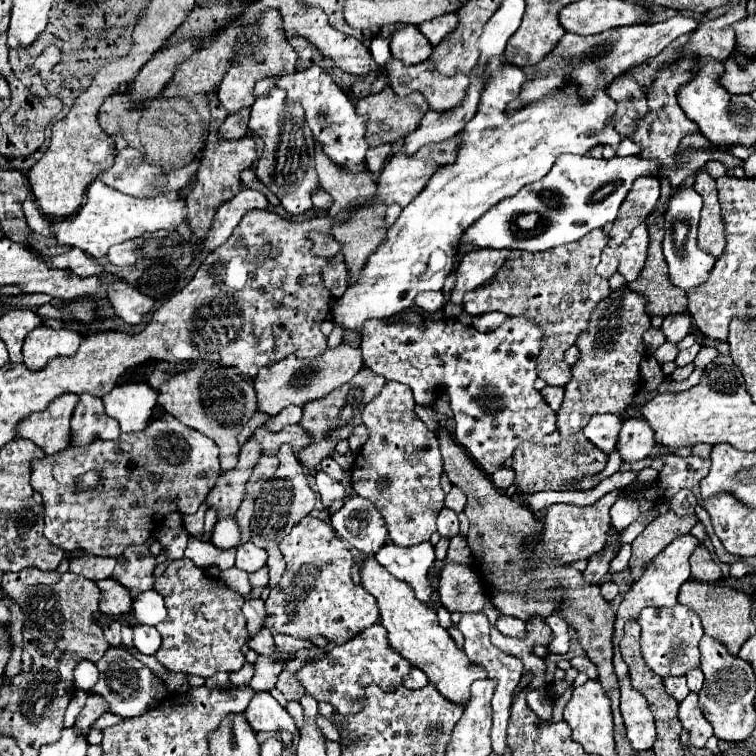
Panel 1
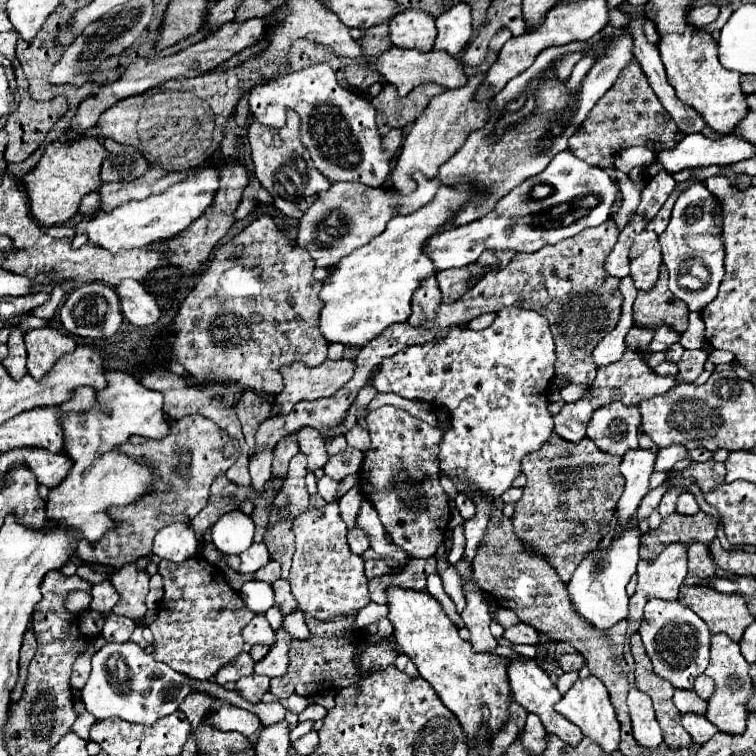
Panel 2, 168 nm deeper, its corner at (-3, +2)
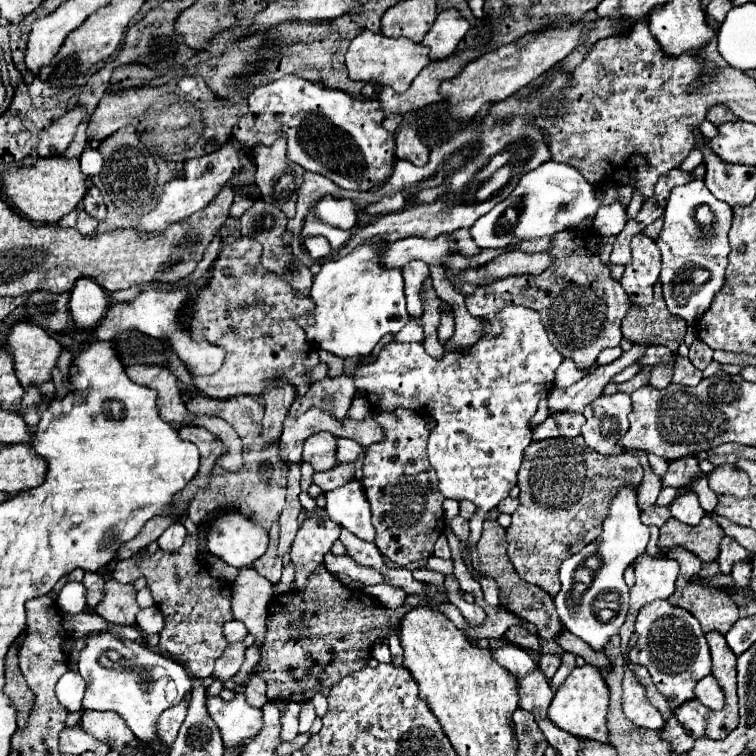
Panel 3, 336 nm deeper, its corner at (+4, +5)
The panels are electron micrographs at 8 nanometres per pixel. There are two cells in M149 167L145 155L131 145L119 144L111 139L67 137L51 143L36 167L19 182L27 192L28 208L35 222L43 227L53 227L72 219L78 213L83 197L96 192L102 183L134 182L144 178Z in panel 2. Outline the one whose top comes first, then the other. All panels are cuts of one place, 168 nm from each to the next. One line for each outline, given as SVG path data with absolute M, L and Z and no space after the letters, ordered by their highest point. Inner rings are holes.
M67 137L51 143L36 167L19 181L27 192L28 208L35 222L43 227L53 227L72 219L78 213L83 197L96 192L101 186L101 166L107 156L108 152L100 138Z
M111 139L102 142L108 152L107 159L104 159L101 166L102 183L130 183L144 178L150 163L138 148Z

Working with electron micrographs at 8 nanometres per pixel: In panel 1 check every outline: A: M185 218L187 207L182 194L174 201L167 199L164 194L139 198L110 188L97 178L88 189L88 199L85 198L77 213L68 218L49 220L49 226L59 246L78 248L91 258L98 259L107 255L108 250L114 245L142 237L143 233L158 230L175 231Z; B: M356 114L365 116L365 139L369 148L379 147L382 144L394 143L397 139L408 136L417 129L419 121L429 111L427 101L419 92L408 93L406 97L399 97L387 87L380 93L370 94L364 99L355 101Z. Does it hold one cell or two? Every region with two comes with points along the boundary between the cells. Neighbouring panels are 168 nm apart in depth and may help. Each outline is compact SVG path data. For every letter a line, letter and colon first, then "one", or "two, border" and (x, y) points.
A: one
B: one

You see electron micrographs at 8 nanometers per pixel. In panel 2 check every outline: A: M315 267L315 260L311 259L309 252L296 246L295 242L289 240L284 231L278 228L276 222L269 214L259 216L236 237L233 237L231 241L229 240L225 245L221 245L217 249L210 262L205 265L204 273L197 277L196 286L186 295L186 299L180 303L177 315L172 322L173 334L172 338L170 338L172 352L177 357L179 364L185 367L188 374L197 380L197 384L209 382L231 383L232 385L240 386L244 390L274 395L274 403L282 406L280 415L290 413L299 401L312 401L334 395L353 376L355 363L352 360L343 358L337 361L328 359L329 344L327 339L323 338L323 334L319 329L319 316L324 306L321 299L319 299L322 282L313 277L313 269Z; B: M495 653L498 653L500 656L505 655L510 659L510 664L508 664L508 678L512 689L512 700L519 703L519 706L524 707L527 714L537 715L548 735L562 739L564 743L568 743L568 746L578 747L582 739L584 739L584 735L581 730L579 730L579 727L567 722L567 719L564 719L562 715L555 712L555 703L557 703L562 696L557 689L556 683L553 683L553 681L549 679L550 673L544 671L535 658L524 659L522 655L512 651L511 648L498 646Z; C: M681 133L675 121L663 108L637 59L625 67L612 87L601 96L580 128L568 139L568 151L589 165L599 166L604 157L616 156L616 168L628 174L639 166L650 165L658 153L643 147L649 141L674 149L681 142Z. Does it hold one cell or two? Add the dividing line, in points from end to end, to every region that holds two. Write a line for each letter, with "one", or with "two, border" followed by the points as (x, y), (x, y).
A: two, border (327, 358), (312, 367), (299, 361), (285, 365), (280, 370), (283, 389), (274, 395)
B: one
C: two, border (642, 146), (627, 146), (615, 155)

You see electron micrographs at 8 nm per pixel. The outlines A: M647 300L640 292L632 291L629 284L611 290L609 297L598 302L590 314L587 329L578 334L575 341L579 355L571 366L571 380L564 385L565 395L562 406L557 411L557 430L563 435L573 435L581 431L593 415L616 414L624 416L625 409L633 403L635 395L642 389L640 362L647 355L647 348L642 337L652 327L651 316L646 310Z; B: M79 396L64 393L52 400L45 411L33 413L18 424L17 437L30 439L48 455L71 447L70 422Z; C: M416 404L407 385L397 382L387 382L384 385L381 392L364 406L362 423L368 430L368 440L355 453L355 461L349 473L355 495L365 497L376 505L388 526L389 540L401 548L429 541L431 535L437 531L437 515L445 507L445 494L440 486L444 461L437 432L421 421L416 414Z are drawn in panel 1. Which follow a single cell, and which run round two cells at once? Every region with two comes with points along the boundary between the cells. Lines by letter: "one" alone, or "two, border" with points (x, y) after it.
A: one
B: one
C: one

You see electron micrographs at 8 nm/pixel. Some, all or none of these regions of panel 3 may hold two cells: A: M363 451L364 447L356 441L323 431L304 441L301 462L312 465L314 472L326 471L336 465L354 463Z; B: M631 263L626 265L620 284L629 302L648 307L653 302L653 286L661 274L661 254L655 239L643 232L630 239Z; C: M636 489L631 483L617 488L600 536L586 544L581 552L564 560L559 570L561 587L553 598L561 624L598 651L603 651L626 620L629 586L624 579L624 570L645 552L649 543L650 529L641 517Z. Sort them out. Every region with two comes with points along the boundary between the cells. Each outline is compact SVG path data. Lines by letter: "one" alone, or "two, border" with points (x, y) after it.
A: two, border (335, 437), (334, 457), (337, 464)
B: one
C: one

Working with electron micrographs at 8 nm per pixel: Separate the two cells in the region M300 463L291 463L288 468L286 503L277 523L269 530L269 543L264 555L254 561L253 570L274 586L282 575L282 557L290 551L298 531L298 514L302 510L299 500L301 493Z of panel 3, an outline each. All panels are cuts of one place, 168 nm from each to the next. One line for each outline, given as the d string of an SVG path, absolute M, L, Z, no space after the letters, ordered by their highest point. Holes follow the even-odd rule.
M300 463L289 464L287 473L288 487L285 498L286 503L277 520L277 524L279 525L279 542L277 550L281 557L283 557L286 552L290 551L299 527L298 514L300 514L302 510L301 503L298 501L299 494L301 493L300 466Z
M274 523L269 530L269 543L266 552L253 564L253 570L256 570L257 574L266 578L272 586L279 582L283 571L283 560L277 550L278 542L279 525Z

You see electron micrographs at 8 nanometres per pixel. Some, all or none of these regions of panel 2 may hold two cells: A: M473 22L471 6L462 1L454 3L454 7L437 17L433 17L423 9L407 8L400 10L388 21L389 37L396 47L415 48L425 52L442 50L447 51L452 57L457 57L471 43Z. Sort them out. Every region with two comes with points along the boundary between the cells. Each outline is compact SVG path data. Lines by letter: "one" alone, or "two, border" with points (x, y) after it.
A: two, border (436, 17), (437, 33), (433, 49)

